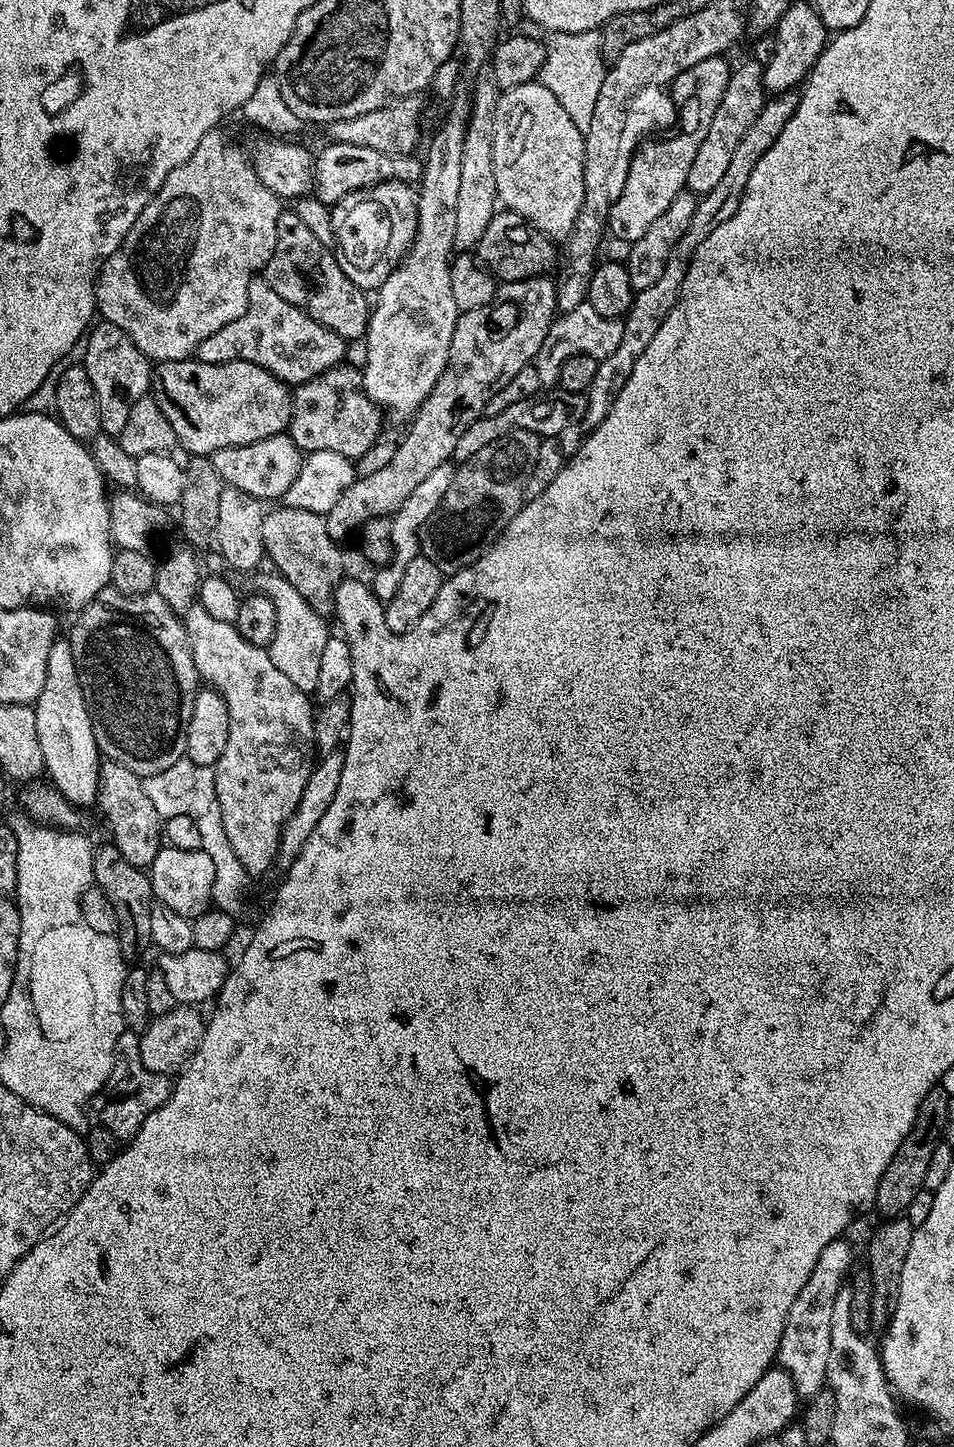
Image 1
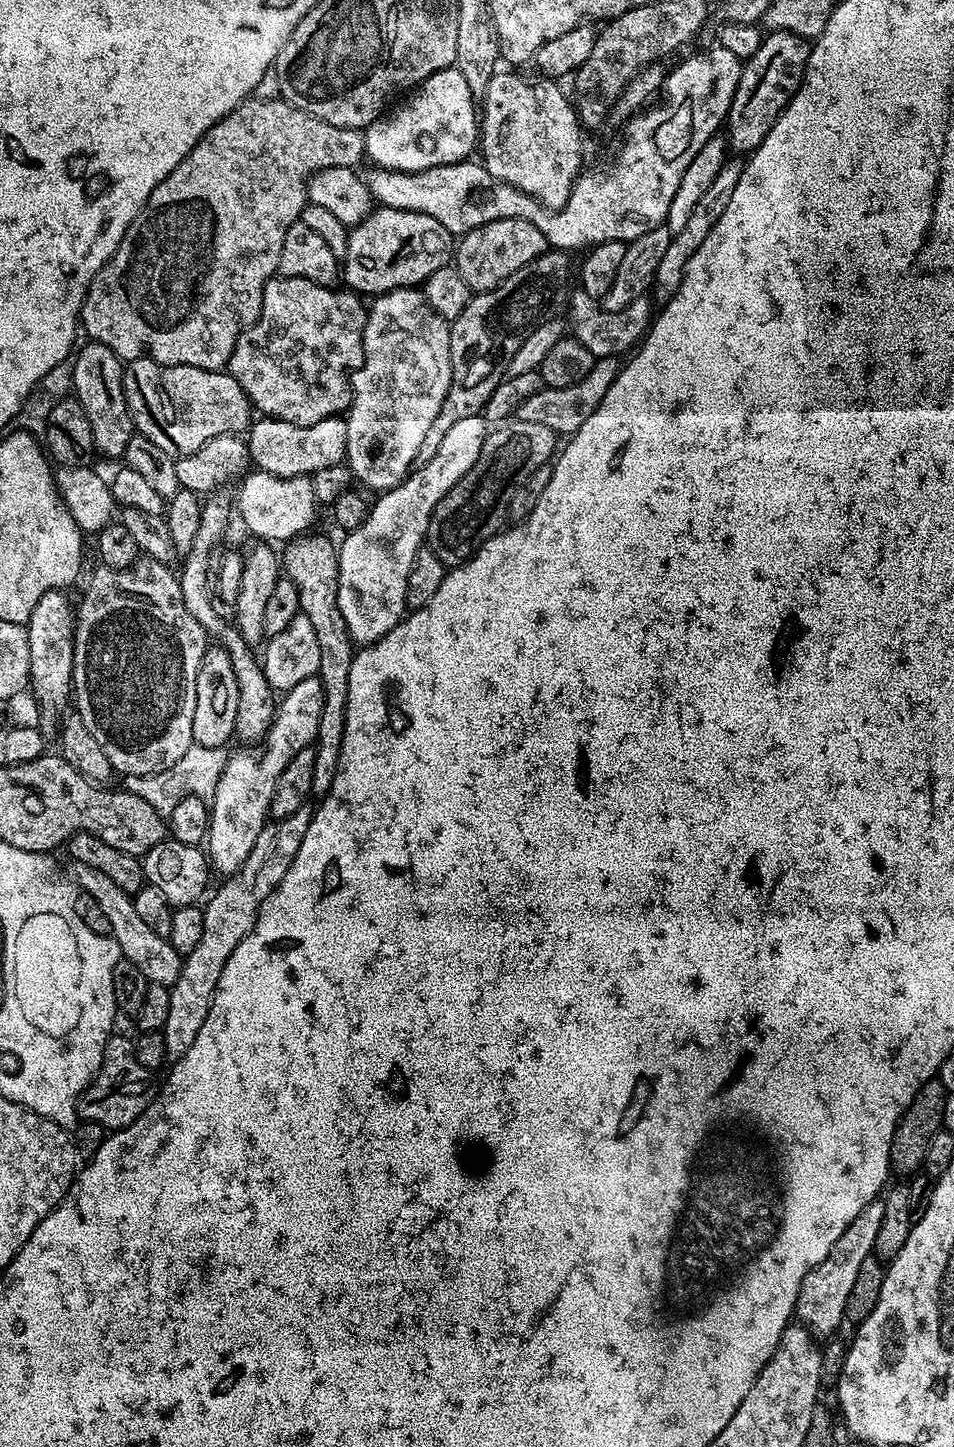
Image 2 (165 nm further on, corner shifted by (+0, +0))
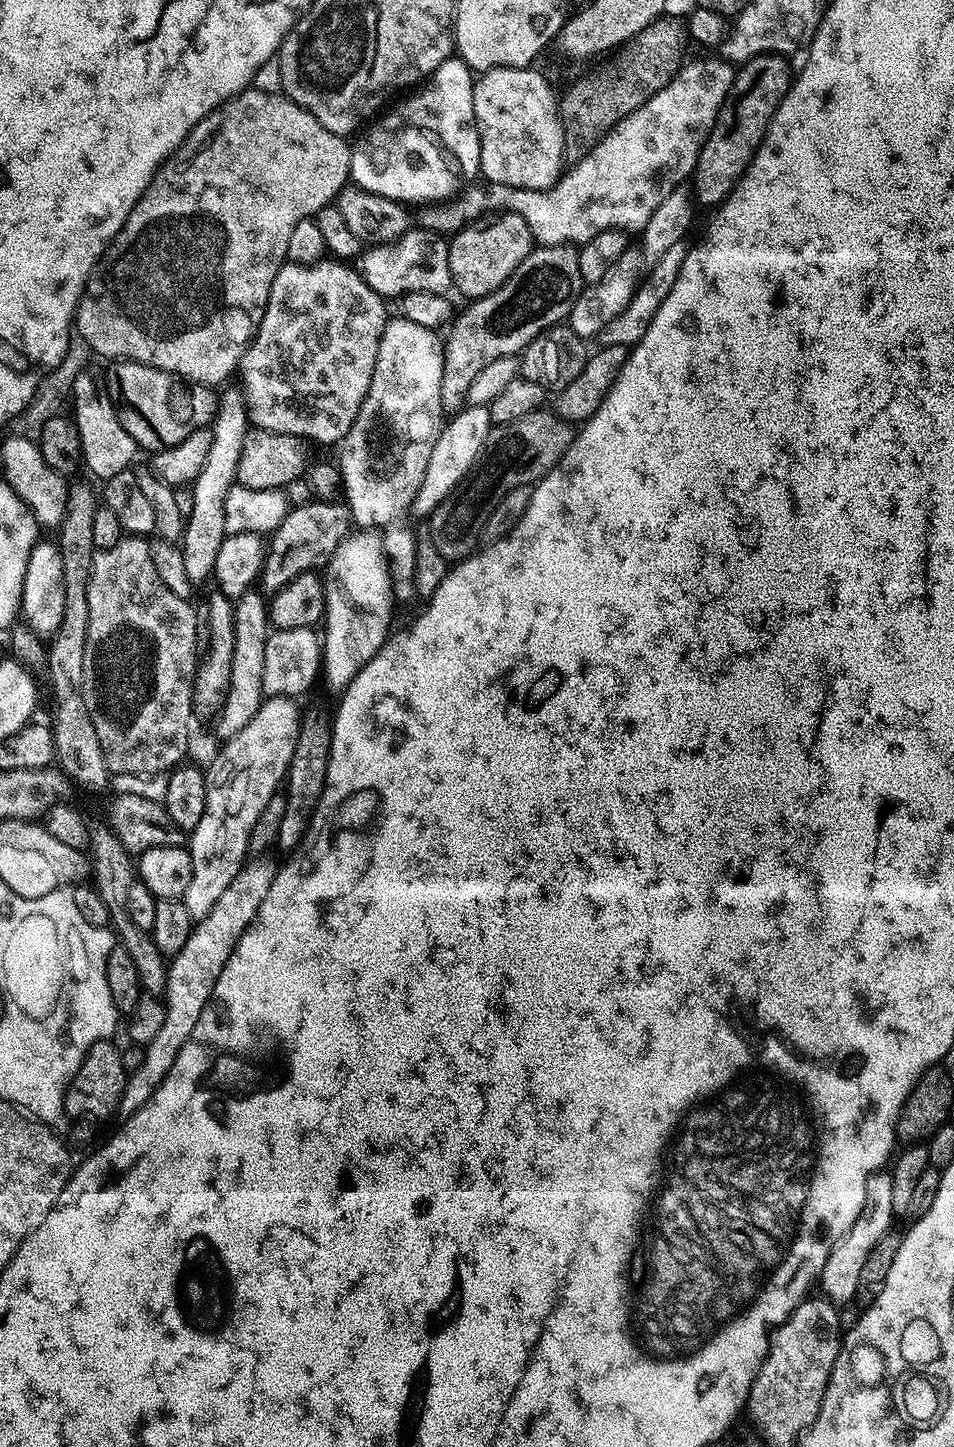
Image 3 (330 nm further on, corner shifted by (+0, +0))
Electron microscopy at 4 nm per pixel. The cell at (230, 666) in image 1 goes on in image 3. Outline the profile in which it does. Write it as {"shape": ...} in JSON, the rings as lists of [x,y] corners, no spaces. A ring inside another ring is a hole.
{"shape":[[[225,387],[219,393],[215,415],[210,421],[212,441],[209,453],[202,470],[197,474],[191,485],[194,494],[194,506],[184,521],[184,539],[179,545],[182,562],[186,565],[186,574],[194,582],[200,582],[211,577],[214,573],[214,562],[218,558],[218,550],[222,546],[224,537],[224,502],[226,494],[236,483],[236,470],[238,458],[242,454],[242,442],[248,432],[250,421],[248,419],[248,404],[244,401],[244,393],[239,387]]]}

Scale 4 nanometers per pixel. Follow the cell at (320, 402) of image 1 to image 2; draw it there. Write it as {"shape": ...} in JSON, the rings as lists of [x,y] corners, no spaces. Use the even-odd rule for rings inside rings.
{"shape":[[[339,415],[326,418],[322,422],[314,422],[310,426],[298,426],[294,422],[264,416],[247,429],[246,443],[251,463],[259,471],[285,480],[295,476],[311,477],[313,473],[341,463],[345,459],[347,437],[347,419]]]}

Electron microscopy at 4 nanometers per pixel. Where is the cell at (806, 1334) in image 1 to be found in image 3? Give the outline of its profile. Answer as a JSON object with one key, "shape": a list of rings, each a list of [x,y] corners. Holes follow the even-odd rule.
{"shape":[[[888,1170],[872,1172],[866,1182],[866,1198],[860,1211],[860,1217],[850,1226],[850,1230],[833,1246],[826,1258],[826,1266],[822,1266],[818,1288],[823,1295],[837,1306],[844,1306],[847,1300],[856,1300],[860,1291],[862,1266],[866,1266],[866,1258],[870,1258],[870,1250],[878,1246],[878,1242],[893,1227],[892,1219],[897,1215],[894,1210],[894,1182]]]}

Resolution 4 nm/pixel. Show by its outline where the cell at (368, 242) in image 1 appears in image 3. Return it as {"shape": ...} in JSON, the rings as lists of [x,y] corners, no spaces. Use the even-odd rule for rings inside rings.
{"shape":[[[423,226],[409,228],[407,234],[398,238],[393,244],[377,244],[369,247],[359,257],[358,271],[363,280],[379,296],[385,298],[391,296],[399,298],[410,290],[445,294],[453,287],[448,261],[448,240],[441,233],[430,232]]]}

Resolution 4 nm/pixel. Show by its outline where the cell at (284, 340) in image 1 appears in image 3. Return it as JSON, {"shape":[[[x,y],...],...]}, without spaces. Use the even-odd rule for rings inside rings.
{"shape":[[[323,258],[313,261],[312,264],[286,262],[278,270],[278,274],[274,278],[272,289],[270,290],[266,314],[262,318],[259,328],[256,329],[248,345],[248,349],[245,350],[243,360],[238,365],[239,371],[241,373],[244,371],[242,391],[244,393],[244,401],[248,404],[248,419],[255,427],[265,428],[271,432],[286,434],[287,436],[298,436],[305,442],[317,440],[320,444],[332,444],[332,446],[336,446],[344,439],[344,435],[348,433],[350,426],[358,418],[358,410],[370,390],[370,378],[374,374],[374,362],[378,358],[378,346],[382,342],[382,334],[384,333],[384,327],[388,325],[390,313],[384,309],[384,304],[386,304],[385,297],[379,296],[363,280],[355,267],[348,267],[352,266],[341,262],[339,259]]]}

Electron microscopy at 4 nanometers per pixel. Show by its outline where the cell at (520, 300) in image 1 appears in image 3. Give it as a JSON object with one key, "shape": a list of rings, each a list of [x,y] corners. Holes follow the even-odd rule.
{"shape":[[[570,243],[533,247],[531,254],[516,267],[510,278],[506,278],[506,282],[502,282],[502,286],[498,286],[498,290],[473,299],[469,303],[472,305],[451,321],[447,329],[448,340],[446,336],[442,344],[442,402],[445,409],[461,407],[470,382],[474,382],[482,366],[490,366],[494,358],[516,356],[538,333],[567,321],[573,302],[586,287],[582,270],[578,268],[579,257],[579,251]]]}

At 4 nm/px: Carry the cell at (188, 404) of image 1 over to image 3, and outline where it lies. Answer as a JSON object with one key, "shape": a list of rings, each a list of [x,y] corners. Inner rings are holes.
{"shape":[[[117,359],[106,372],[106,387],[118,422],[130,438],[134,438],[137,449],[155,454],[162,448],[173,448],[196,428],[203,428],[215,415],[217,393],[208,386],[189,386],[185,381],[171,376],[161,368],[139,364],[137,360]]]}

